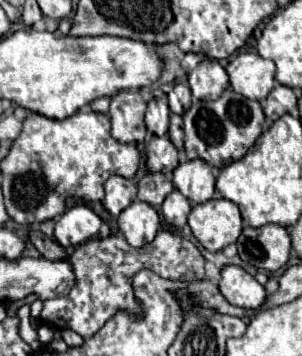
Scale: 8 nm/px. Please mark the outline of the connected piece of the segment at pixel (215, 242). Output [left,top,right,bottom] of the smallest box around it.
[188,198,242,252]

